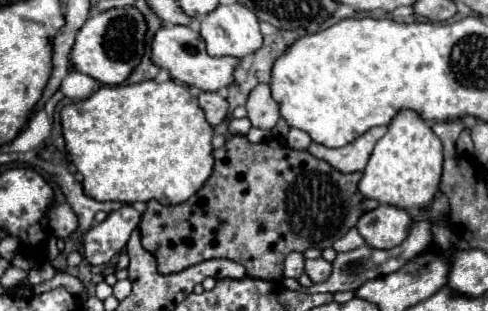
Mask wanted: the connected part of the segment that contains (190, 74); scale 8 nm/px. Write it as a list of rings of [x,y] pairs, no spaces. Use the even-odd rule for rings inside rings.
[[[162,25],[150,43],[150,61],[166,69],[174,81],[180,81],[184,85],[194,85],[202,91],[218,91],[234,83],[234,69],[238,59],[236,57],[210,57],[206,53],[204,39],[198,31],[194,31],[188,25]]]

